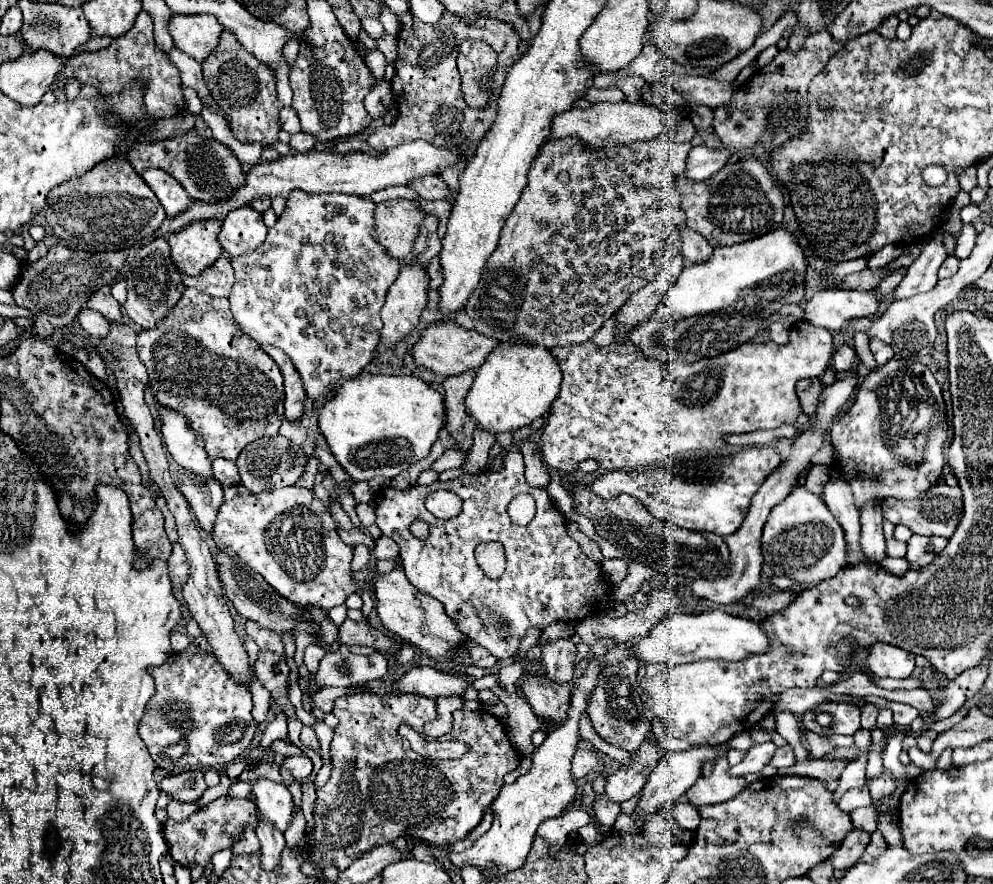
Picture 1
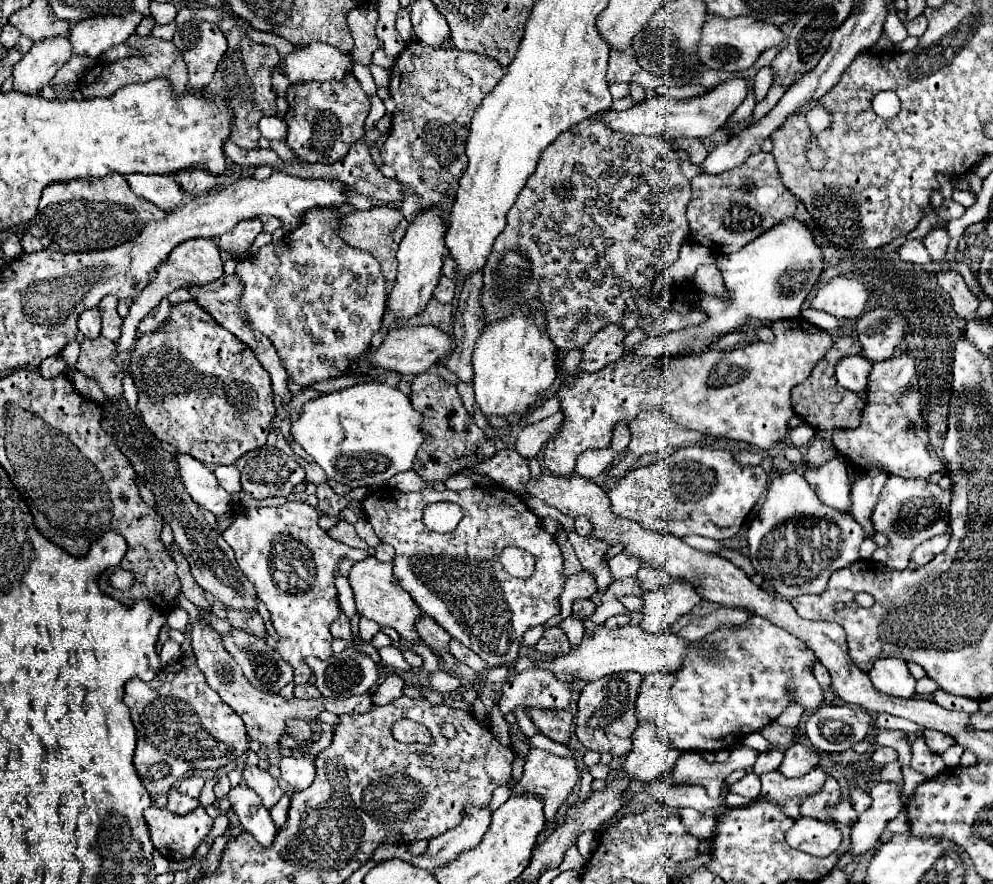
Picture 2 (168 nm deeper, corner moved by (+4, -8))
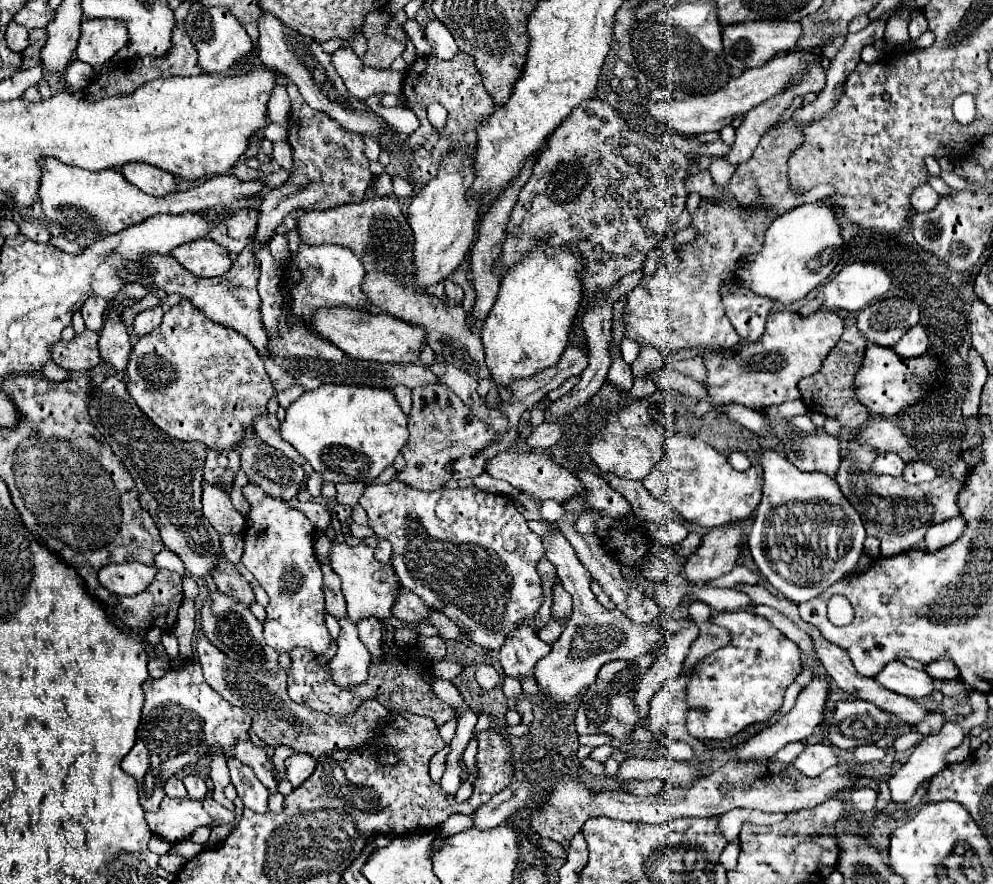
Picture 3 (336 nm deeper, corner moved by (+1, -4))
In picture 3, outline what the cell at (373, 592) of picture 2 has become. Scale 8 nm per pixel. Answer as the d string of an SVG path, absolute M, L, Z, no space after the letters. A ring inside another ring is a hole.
M334 542L330 548L330 568L340 576L342 580L342 592L346 598L346 610L348 616L358 622L366 616L376 616L378 620L386 620L392 616L392 604L398 590L398 578L394 574L394 568L390 564L380 564L374 558L374 548L366 544L348 546L346 542Z

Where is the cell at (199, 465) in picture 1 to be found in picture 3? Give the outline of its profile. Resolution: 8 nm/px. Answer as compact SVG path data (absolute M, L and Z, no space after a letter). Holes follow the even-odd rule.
M204 482L202 506L202 514L208 518L218 534L242 534L246 518L238 510L234 510L230 496L220 490L220 486Z

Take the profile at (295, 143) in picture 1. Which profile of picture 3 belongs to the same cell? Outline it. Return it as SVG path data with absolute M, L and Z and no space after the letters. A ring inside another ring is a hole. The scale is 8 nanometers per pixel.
M280 140L280 142L276 142L274 144L274 160L278 162L278 166L282 168L282 170L286 170L288 174L292 174L294 172L294 160L292 160L292 148L290 148L290 144L288 144L288 140Z

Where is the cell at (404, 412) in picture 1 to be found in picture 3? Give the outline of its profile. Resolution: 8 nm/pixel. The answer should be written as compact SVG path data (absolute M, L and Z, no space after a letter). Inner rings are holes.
M322 384L316 390L304 392L286 408L286 418L280 422L280 436L296 448L300 456L322 476L324 482L360 482L372 480L382 474L386 466L400 454L402 444L408 440L408 418L400 410L392 390L368 388L368 386L344 386L344 384Z

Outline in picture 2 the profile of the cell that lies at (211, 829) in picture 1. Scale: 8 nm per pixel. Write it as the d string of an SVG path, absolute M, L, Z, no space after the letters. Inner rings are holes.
M151 806L145 810L145 822L155 848L169 862L191 858L213 828L213 818L201 806L185 816L175 816L165 808Z

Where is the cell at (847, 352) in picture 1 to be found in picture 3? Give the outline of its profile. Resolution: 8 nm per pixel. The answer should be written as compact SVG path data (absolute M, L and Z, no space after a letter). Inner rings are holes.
M870 344L866 348L864 364L860 372L856 374L856 394L858 400L872 412L880 414L884 418L896 416L908 406L914 406L924 398L924 390L934 384L938 374L946 372L946 368L940 366L938 356L926 352L918 358L900 358L892 348L882 348Z

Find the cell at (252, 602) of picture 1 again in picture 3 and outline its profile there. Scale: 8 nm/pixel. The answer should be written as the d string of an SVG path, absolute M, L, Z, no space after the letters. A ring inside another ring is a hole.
M106 376L102 384L92 386L90 392L90 416L104 440L110 444L116 458L126 466L130 476L134 478L134 484L138 488L138 502L140 508L146 510L156 528L160 530L160 538L168 550L180 556L186 570L194 578L208 578L212 572L212 564L216 562L216 548L220 548L218 532L204 520L202 514L202 474L204 474L204 462L206 462L206 446L202 442L182 442L172 436L168 436L164 430L160 430L132 400L132 396L126 390L126 384L118 380L116 376Z

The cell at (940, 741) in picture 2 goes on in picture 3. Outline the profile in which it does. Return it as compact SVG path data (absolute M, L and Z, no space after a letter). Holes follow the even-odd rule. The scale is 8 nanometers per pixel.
M928 712L928 716L924 716L924 720L920 720L916 724L918 732L922 734L932 734L932 732L940 732L940 728L944 726L944 716L940 712Z

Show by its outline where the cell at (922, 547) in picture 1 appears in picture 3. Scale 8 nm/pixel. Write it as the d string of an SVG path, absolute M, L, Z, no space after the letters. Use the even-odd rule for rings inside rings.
M956 516L952 520L946 520L942 524L932 526L926 534L926 550L936 552L936 550L952 544L954 540L958 540L962 536L964 528L966 528L964 516Z

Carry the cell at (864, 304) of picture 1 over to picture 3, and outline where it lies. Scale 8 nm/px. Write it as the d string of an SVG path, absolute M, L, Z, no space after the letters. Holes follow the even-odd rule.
M876 264L844 266L832 280L818 286L818 302L830 310L858 312L890 290L890 274Z

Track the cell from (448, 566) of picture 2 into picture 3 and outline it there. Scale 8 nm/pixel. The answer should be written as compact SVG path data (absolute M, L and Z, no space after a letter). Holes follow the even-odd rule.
M392 480L388 484L366 486L360 504L368 514L368 526L374 534L392 544L392 568L400 584L418 594L426 606L442 610L474 644L500 650L506 634L538 612L542 604L542 584L536 564L544 558L544 546L542 538L530 532L524 516L516 512L512 498L486 494L476 486L422 492Z

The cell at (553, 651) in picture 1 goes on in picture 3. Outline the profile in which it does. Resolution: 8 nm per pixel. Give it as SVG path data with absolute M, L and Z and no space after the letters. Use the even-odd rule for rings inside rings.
M560 580L552 586L552 598L554 598L552 616L558 618L558 622L566 624L568 622L568 616L572 612L572 596L562 588L562 582Z

